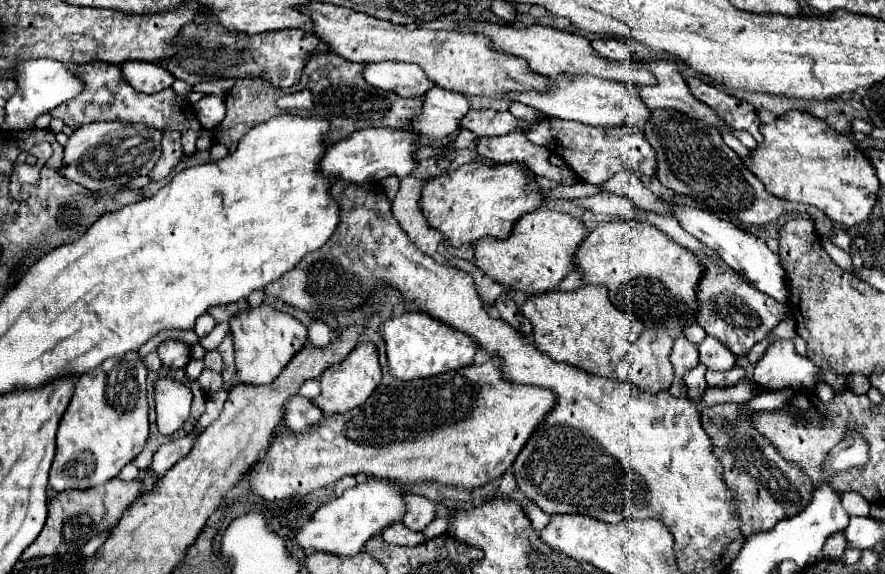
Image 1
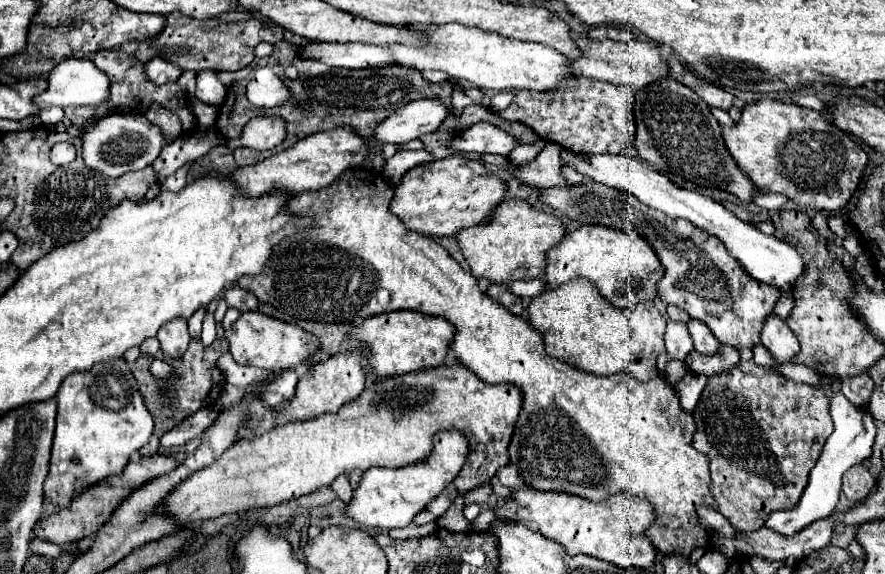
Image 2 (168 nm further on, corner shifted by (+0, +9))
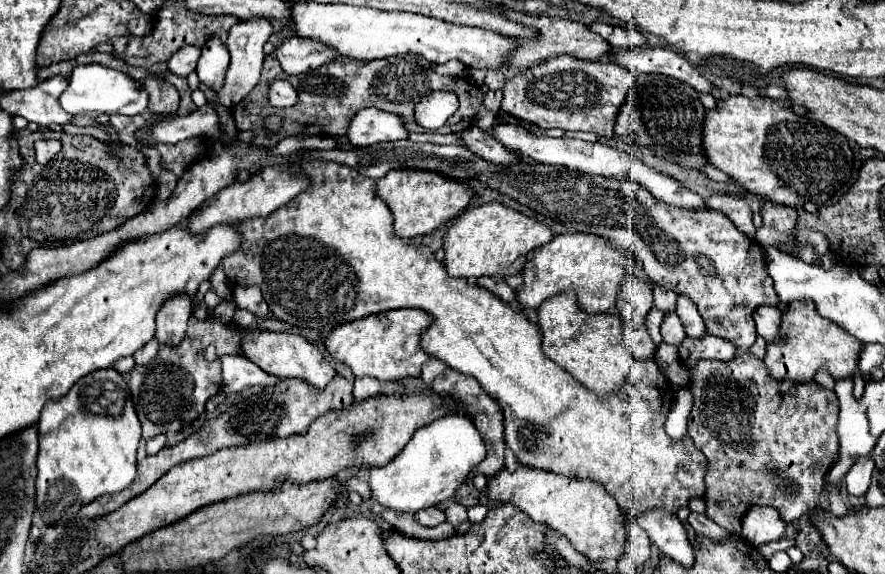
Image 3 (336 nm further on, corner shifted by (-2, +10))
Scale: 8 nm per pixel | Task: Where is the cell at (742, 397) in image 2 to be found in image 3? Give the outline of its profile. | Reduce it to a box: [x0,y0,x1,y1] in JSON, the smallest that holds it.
[688,353,838,533]

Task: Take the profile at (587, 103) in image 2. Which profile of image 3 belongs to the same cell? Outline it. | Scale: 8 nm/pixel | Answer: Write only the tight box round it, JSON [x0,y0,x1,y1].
[500,57,634,143]

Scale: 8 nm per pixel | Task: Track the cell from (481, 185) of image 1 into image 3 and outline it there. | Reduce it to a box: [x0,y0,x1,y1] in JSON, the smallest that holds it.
[376,169,472,239]

